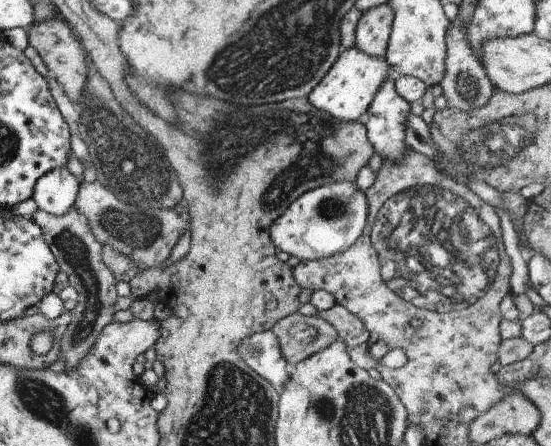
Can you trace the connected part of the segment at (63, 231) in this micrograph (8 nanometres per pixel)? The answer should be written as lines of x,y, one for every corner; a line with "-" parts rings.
71,207
61,216
37,209
32,213
30,220
41,229
45,245
49,247
57,262
58,271
65,273
68,285
77,292
77,305
71,311
72,318
61,337
58,354
64,361
63,372
73,371
77,363
85,359
101,329
112,322
113,305
118,298
115,293
116,279
102,261
101,246
95,242
87,219
75,207

